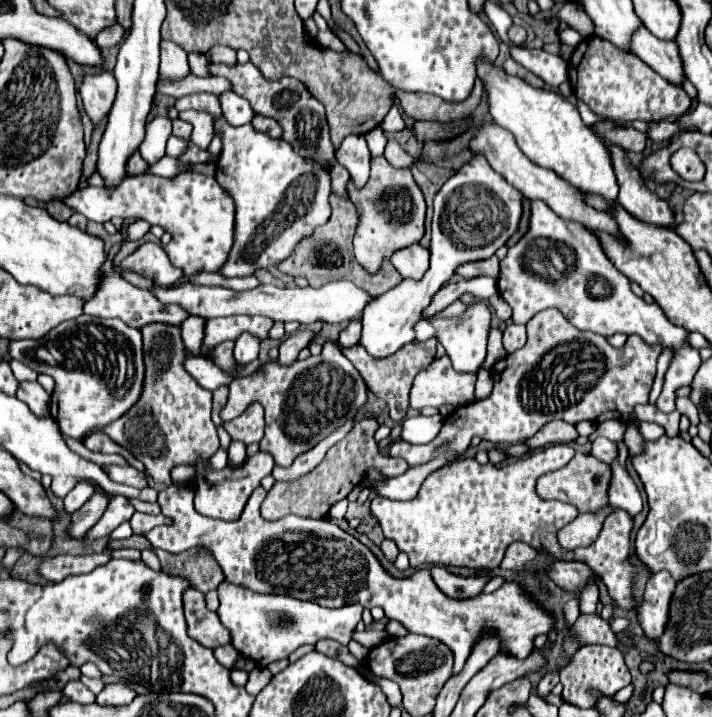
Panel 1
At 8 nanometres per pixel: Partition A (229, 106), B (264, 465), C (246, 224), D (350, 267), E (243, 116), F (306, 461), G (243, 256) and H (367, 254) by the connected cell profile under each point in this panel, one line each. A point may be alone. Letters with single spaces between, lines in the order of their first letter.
A E
B
C G
D
F
H

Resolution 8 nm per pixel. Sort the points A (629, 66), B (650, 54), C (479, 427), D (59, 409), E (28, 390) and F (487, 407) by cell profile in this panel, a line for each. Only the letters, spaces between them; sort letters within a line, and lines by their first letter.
A
B
C F
D
E

